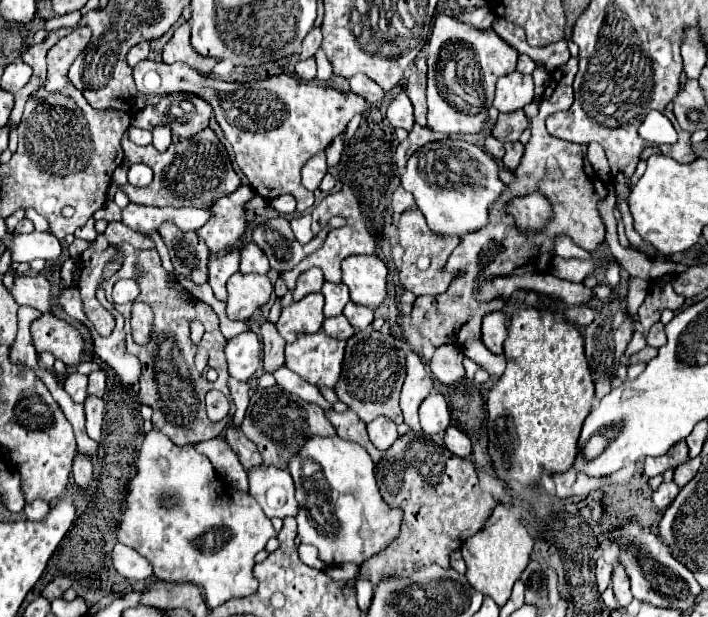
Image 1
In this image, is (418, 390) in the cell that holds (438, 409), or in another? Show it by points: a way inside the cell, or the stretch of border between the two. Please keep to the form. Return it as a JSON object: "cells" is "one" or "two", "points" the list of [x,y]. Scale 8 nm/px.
{"cells":"two","points":[[423,431],[421,424],[419,423],[419,405],[422,404],[422,402],[428,397],[428,394],[430,394],[430,392],[434,388],[436,388]]}

